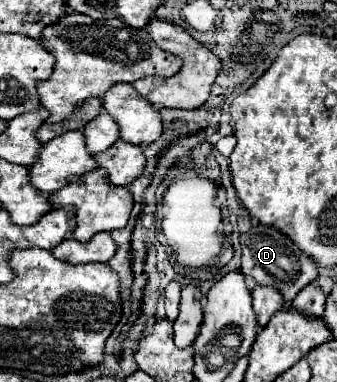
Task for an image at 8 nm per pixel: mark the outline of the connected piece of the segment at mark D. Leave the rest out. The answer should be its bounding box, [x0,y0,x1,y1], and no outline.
[239,224,319,308]

